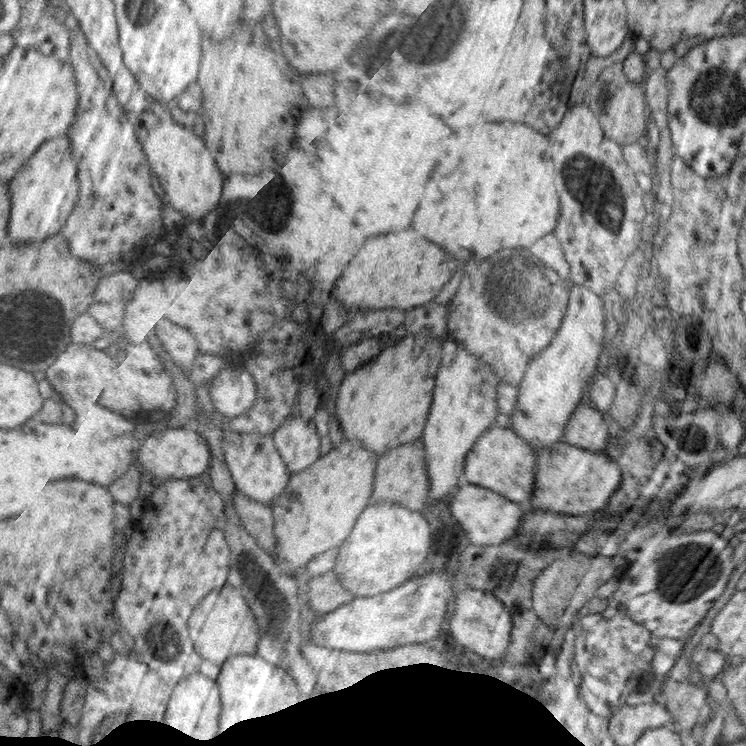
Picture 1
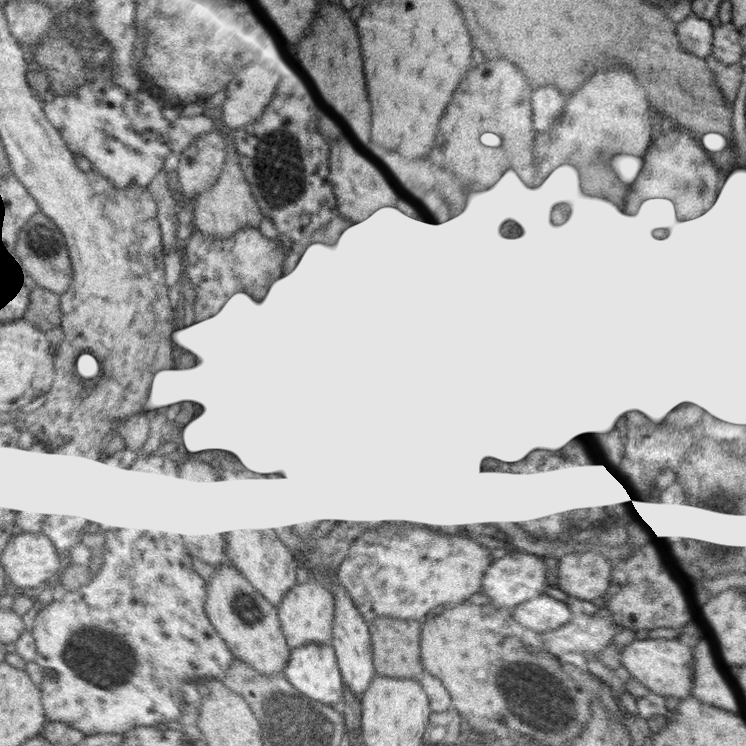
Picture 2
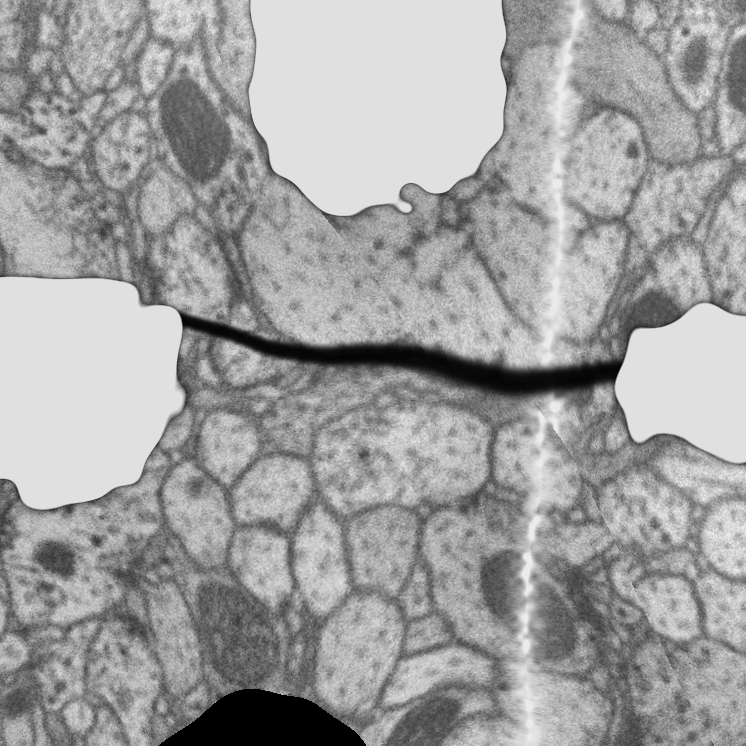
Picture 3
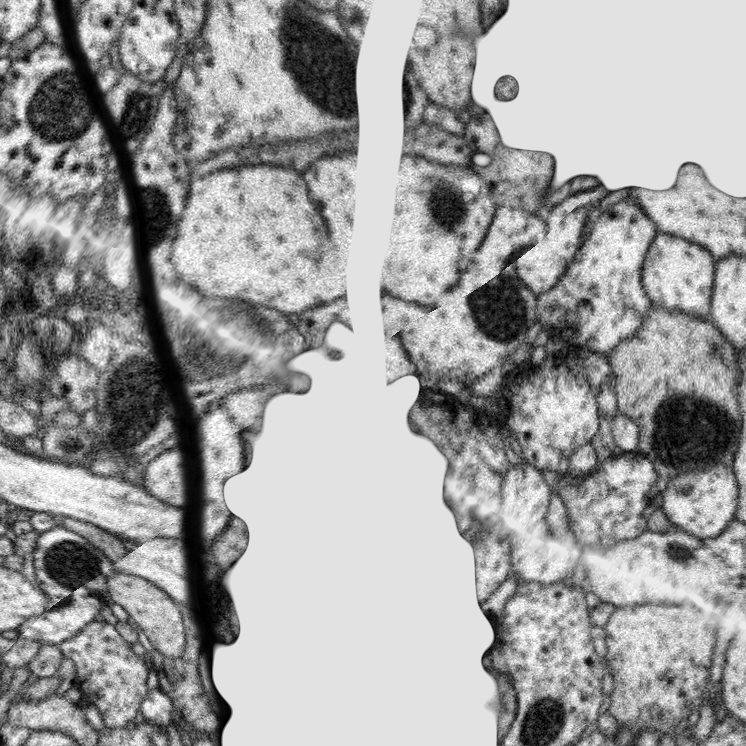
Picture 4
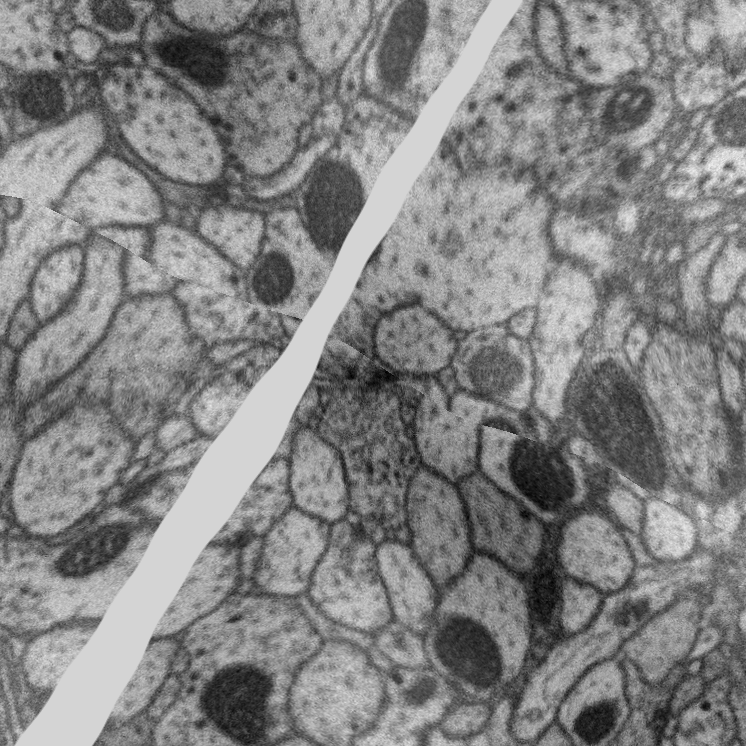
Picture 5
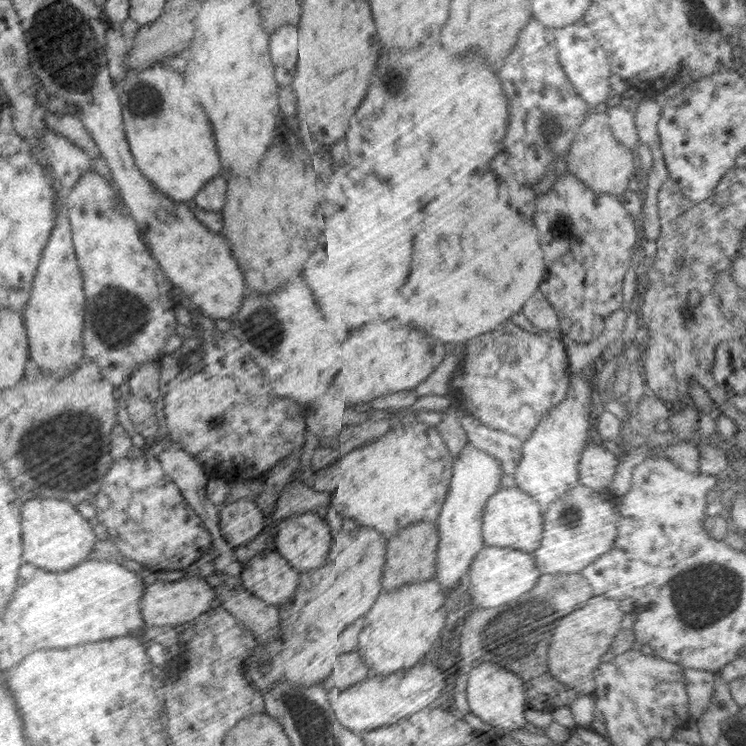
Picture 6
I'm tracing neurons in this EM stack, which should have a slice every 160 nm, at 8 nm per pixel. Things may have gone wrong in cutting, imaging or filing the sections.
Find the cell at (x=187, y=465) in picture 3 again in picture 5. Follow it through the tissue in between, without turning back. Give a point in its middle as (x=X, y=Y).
(x=670, y=536)

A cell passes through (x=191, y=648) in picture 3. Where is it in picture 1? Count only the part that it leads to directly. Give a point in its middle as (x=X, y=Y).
(x=565, y=589)

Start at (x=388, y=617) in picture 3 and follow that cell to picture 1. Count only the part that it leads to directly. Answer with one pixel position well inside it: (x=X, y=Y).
(x=387, y=542)

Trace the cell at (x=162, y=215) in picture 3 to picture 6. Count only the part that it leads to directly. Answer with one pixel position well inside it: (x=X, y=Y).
(x=596, y=158)

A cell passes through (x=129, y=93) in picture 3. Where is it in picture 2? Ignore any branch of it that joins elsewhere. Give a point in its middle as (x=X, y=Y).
(x=181, y=131)

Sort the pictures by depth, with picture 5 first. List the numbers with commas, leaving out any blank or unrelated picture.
5, 4, 1, 6, 2, 3

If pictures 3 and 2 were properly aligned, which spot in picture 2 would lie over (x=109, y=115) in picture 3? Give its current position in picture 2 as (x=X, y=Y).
(x=200, y=135)

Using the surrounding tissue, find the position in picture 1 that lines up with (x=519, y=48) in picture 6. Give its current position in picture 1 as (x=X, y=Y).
(x=550, y=13)

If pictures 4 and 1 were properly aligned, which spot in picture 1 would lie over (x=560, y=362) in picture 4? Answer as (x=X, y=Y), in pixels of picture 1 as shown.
(x=179, y=276)

